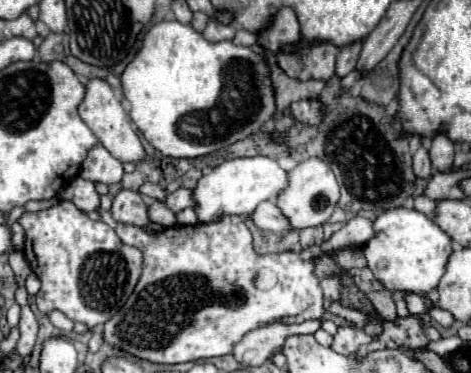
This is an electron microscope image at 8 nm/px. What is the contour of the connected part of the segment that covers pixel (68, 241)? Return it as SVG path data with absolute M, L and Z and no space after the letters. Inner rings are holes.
M59 201L57 205L39 213L23 213L19 223L25 229L24 255L33 273L41 281L41 289L35 295L41 313L57 309L65 313L71 321L85 323L89 329L93 329L95 325L103 325L105 321L109 321L125 305L127 297L133 293L141 277L143 255L139 249L121 243L117 233L107 223L91 221L69 201Z

